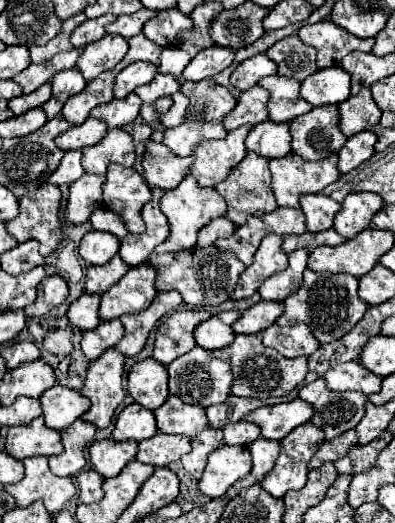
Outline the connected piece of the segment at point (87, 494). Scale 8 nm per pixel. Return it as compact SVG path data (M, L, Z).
M82 471L76 475L76 483L78 483L78 503L84 505L92 505L96 501L100 501L102 495L102 477L96 471Z

